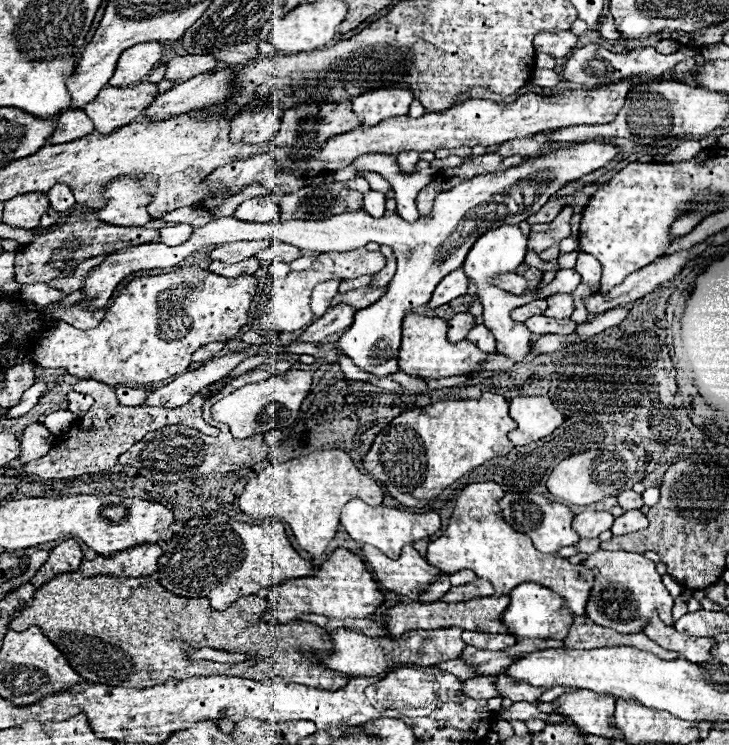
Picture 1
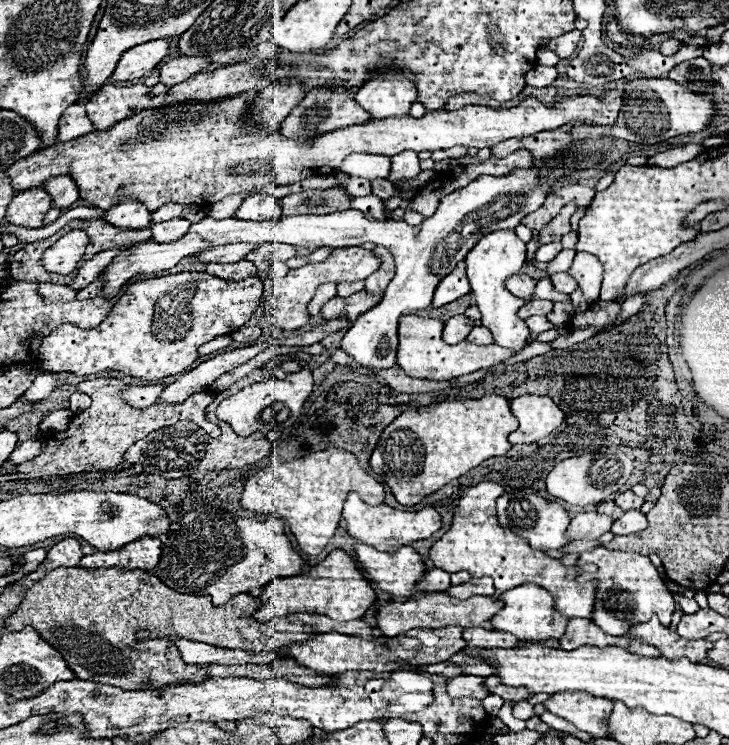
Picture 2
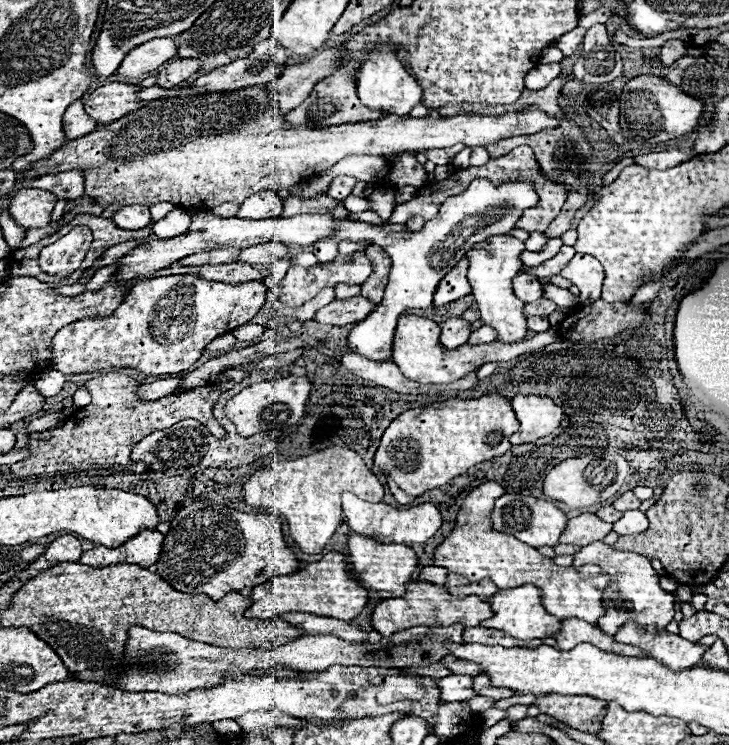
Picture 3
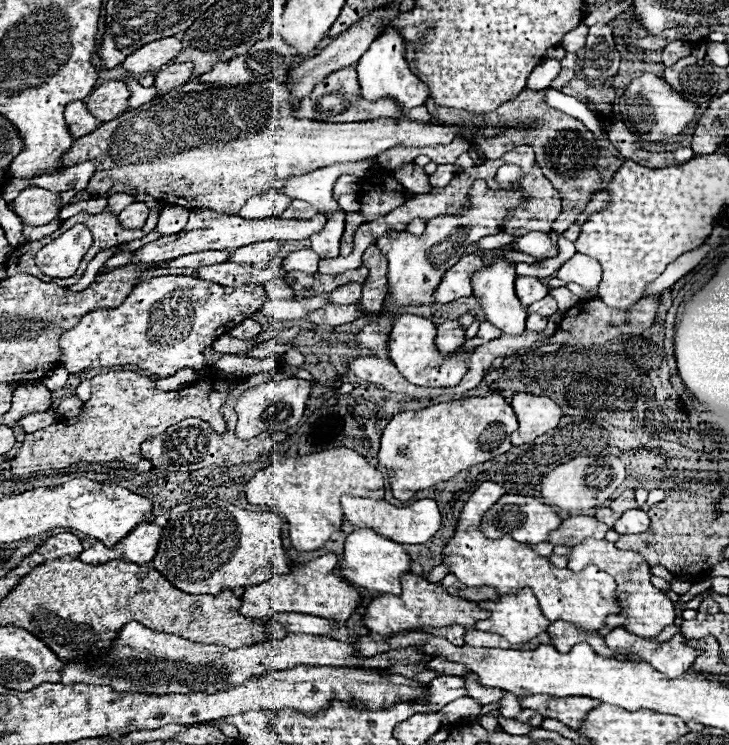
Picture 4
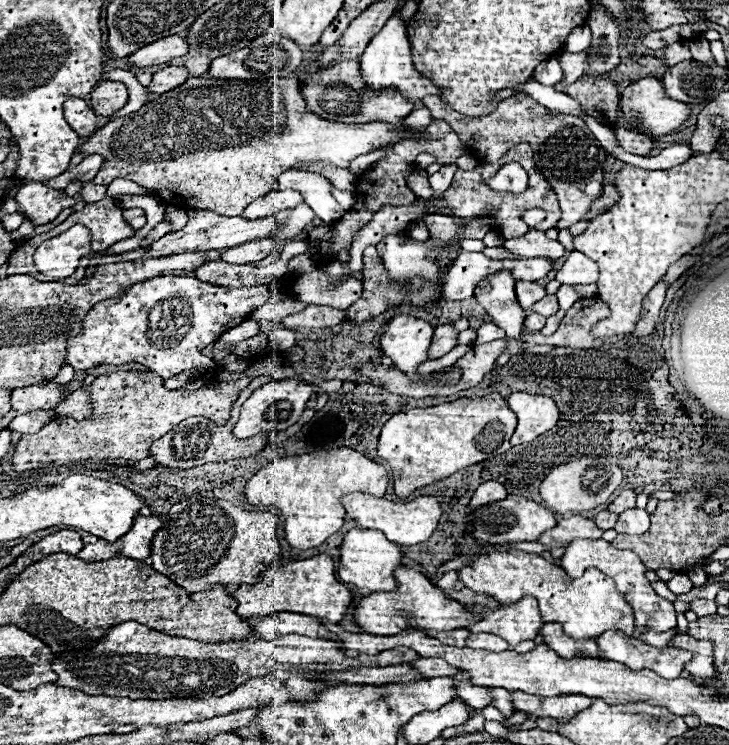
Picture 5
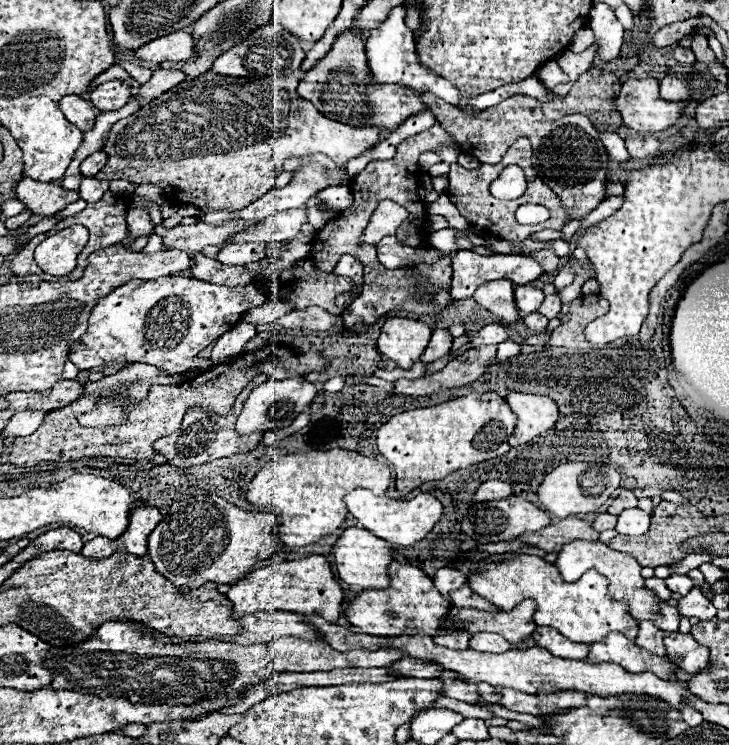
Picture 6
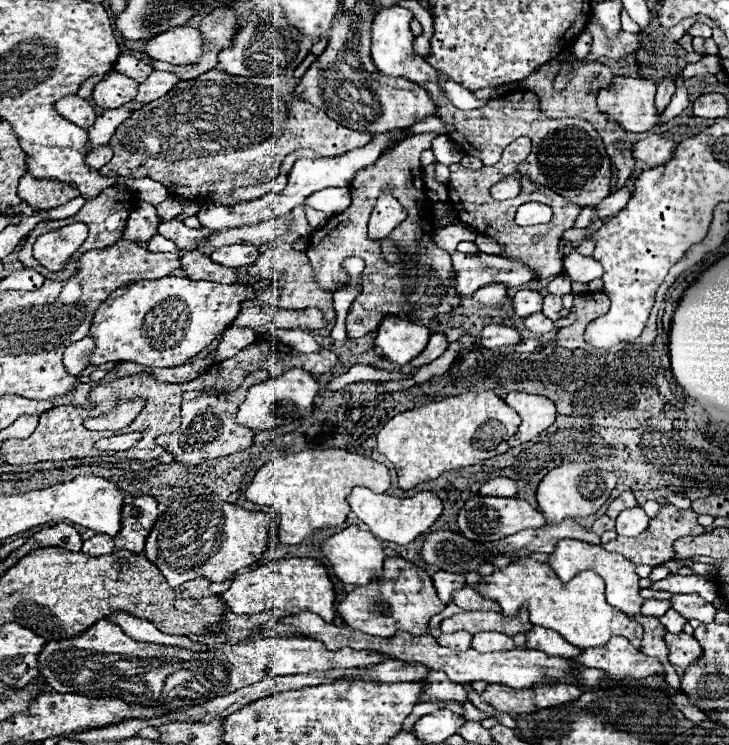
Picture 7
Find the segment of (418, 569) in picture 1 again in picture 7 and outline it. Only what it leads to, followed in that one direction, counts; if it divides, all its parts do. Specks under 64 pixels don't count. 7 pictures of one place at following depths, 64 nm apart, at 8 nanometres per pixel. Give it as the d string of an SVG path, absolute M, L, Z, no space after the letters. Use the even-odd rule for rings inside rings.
M348 526L346 530L330 536L324 544L322 550L326 554L326 562L330 562L330 568L334 570L334 574L344 582L344 584L354 584L354 586L366 586L370 582L378 582L382 576L382 566L386 560L382 542L366 532L360 530L358 526Z

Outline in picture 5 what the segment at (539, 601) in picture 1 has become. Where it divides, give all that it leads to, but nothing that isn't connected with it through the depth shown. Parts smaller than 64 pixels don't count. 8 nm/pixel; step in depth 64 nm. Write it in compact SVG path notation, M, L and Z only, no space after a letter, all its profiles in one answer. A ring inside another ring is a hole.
M524 596L516 604L498 606L496 610L484 606L470 606L470 610L472 614L484 616L468 628L470 632L490 632L504 638L512 646L524 640L534 640L544 626L538 602L532 596Z

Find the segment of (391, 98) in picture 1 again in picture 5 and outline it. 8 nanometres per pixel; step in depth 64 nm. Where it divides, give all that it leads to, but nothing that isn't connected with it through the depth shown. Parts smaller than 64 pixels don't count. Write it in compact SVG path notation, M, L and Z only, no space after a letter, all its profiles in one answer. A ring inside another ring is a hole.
M394 14L386 22L386 26L380 30L380 34L376 34L376 38L372 38L366 52L360 56L360 74L362 74L362 80L368 90L394 88L394 90L400 90L400 94L414 104L420 104L422 98L428 94L438 94L438 88L428 78L420 76L420 72L416 72L412 66L410 42L408 42L406 26L404 26L400 14Z

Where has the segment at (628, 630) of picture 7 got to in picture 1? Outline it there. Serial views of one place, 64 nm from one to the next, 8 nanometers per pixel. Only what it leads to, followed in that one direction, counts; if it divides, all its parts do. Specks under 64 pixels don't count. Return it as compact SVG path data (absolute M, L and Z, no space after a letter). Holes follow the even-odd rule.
M494 482L464 486L464 490L456 500L454 514L444 536L428 544L426 552L428 562L446 574L454 574L460 570L474 570L476 576L492 582L496 596L508 594L522 582L542 584L558 592L568 602L568 610L572 614L584 614L596 570L590 570L582 564L570 564L568 558L560 558L556 554L538 552L526 534L512 530L512 526L504 522L498 506L502 498L504 490Z

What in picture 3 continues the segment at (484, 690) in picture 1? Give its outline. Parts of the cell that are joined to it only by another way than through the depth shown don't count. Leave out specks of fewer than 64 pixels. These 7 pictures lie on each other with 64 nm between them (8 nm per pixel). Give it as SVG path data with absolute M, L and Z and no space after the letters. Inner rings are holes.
M452 674L446 678L440 678L440 690L442 690L442 696L440 696L442 702L462 702L478 696L474 692L474 678L464 674Z

